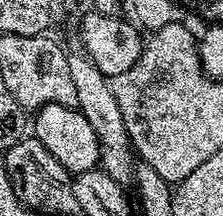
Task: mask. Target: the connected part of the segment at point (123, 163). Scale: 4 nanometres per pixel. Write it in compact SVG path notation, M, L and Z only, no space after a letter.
M71 51L68 55L68 70L72 70L72 82L76 85L78 111L88 118L100 142L100 158L98 163L103 172L107 172L118 184L131 183L136 163L134 143L130 140L128 130L124 126L124 114L120 114L120 105L116 102L113 83L97 69L92 58L85 51Z

